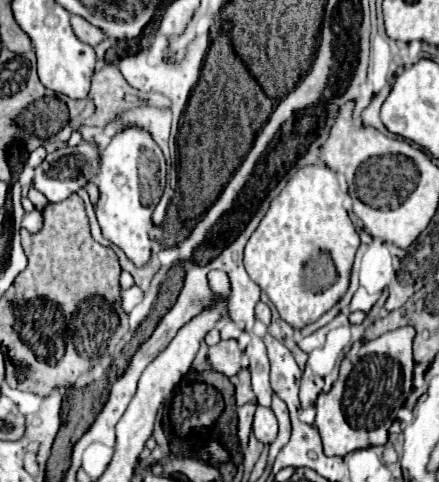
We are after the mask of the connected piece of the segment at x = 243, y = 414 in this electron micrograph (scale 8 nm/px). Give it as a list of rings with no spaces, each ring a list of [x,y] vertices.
[[[246,404],[246,406],[238,408],[238,440],[240,440],[240,448],[242,450],[248,446],[248,438],[250,438],[250,432],[252,432],[254,412],[256,412],[254,404]]]

